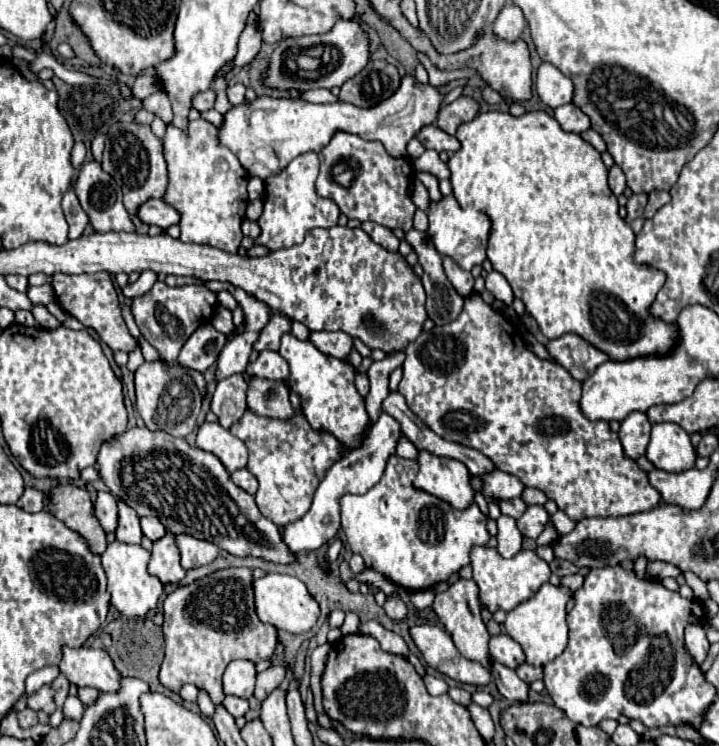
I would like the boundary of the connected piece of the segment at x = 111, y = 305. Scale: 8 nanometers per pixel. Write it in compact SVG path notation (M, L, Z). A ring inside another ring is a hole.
M97 272L97 274L53 274L53 290L57 304L71 316L75 316L83 326L97 332L97 336L111 348L111 350L125 350L131 352L137 346L137 340L129 334L127 324L121 316L119 298L111 280L109 272Z

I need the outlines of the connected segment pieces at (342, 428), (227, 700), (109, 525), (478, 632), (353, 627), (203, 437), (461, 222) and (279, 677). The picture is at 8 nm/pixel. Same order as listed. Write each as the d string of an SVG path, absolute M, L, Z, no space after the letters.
M293 334L281 338L279 354L289 364L289 388L301 398L301 412L317 432L333 434L347 448L355 448L369 428L365 400L355 388L355 368L349 362L337 360L319 352L311 342L301 342Z
M225 696L223 698L223 708L233 716L233 718L239 718L239 716L245 716L245 712L249 710L249 702L245 698L239 698L239 696Z
M99 492L95 508L105 532L113 532L117 528L117 498L111 492Z
M457 580L445 592L435 594L435 602L433 602L431 610L439 616L445 630L451 634L455 646L459 648L459 652L465 658L481 662L481 664L485 664L489 668L491 666L491 656L489 656L489 650L487 650L489 634L487 634L487 628L485 628L485 624L481 620L479 604L481 602L477 598L477 584L473 584L473 580Z
M347 612L345 622L343 622L343 626L341 626L341 632L347 636L347 634L355 634L357 630L359 630L359 618L357 618L357 614Z
M205 422L197 430L197 448L215 454L227 472L235 472L247 466L247 448L245 444L233 436L229 430L221 428L217 422Z
M443 196L443 200L431 202L427 216L429 216L429 230L427 232L431 234L433 246L437 248L439 254L451 256L463 270L471 270L473 266L481 266L487 260L485 250L487 250L489 234L491 234L491 220L487 214L483 214L475 208L463 210L453 196Z
M271 666L269 670L261 672L261 674L257 676L255 698L257 698L259 702L263 702L263 700L269 696L269 692L283 682L283 674L285 674L285 670L283 670L281 666Z

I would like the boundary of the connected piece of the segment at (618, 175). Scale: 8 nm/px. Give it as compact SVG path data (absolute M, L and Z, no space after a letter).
M613 166L613 168L609 170L609 188L611 188L611 192L613 192L615 196L623 194L623 190L625 190L625 174L623 174L621 168L617 168L617 166Z

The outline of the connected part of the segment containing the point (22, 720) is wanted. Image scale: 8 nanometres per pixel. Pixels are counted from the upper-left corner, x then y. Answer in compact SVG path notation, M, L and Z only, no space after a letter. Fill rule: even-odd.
M25 708L25 710L17 712L17 716L19 716L19 726L21 726L23 730L33 728L33 726L37 724L37 712L31 710L31 708Z

